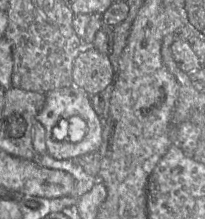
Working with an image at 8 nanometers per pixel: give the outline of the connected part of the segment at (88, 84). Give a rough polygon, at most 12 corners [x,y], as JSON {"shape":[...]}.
{"shape":[[85,46],[73,62],[73,85],[90,96],[110,90],[109,56]]}

